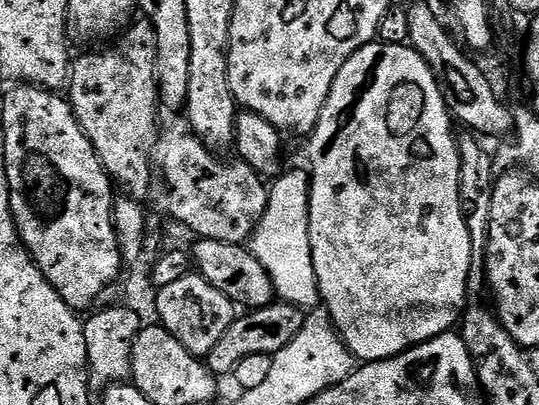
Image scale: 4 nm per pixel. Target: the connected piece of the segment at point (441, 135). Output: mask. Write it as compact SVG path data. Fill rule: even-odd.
M373 43L354 51L350 59L342 63L342 71L338 71L330 87L330 95L322 107L318 123L310 130L310 136L307 138L307 168L310 170L310 180L306 240L316 276L315 292L320 293L321 299L324 300L322 305L327 310L327 317L332 321L346 349L360 363L385 361L412 349L415 345L421 345L423 341L449 332L461 320L470 297L468 273L474 264L474 254L472 236L468 234L468 222L462 209L460 213L460 155L458 141L452 138L454 121L449 114L446 97L438 84L433 66L429 65L421 54L419 57L414 50L408 48L407 44Z

